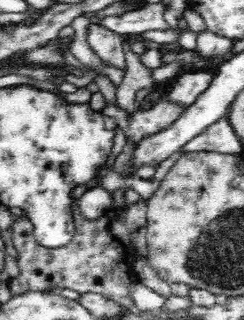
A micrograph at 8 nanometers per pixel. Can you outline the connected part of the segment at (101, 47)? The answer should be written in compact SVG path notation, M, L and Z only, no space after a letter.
M90 24L87 40L102 60L116 69L126 69L125 56L120 48L120 35L98 24Z

